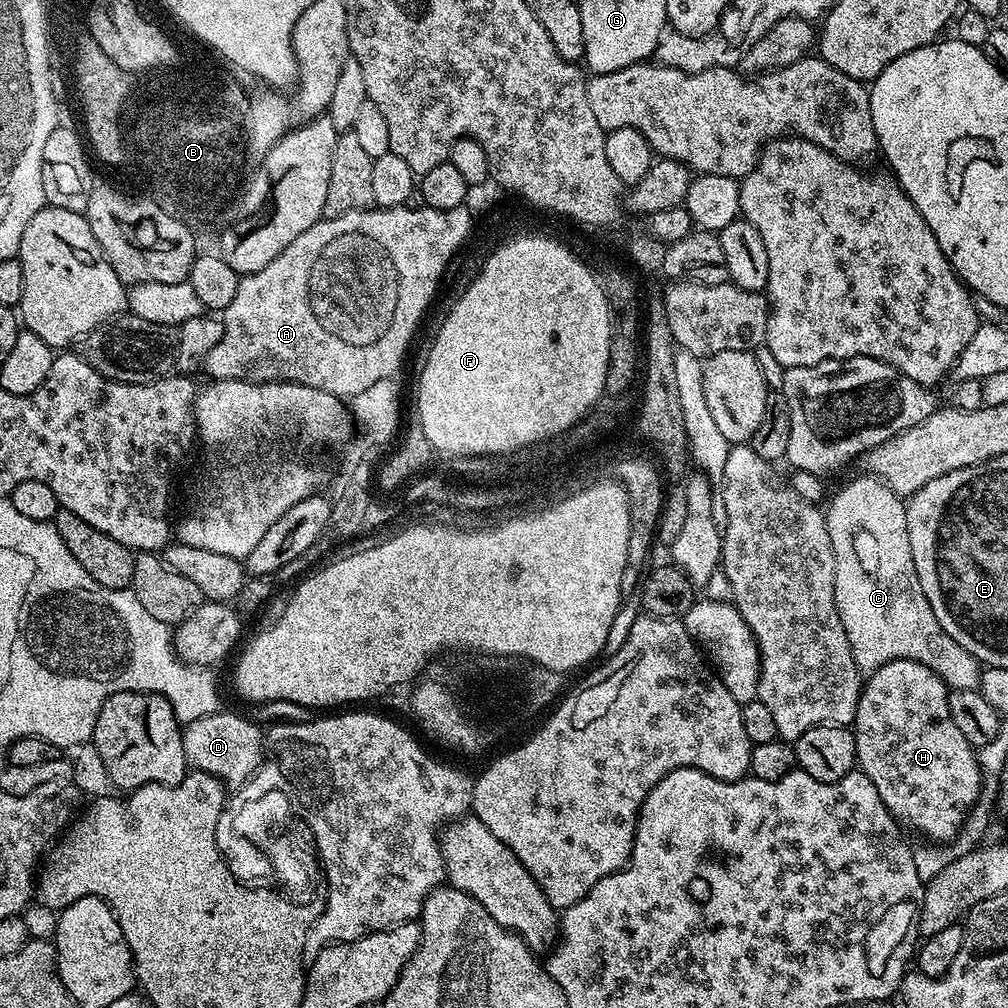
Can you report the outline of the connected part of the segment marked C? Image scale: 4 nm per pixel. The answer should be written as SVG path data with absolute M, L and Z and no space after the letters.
M872 474L863 475L858 477L857 480L850 481L832 501L829 499L827 501L827 504L829 503L828 508L826 507L830 542L832 543L834 562L836 563L834 602L838 610L838 618L842 618L842 626L846 630L846 638L850 642L850 650L852 651L856 667L860 669L861 673L870 674L891 660L917 660L922 662L922 666L930 666L930 670L934 670L934 674L942 677L945 684L949 686L955 686L962 690L979 689L982 671L980 661L975 660L966 650L962 650L962 646L958 646L958 642L954 642L954 638L950 638L950 634L946 634L946 630L942 630L942 626L938 626L938 618L934 618L934 610L930 606L930 602L926 602L926 594L922 594L922 582L918 582L918 570L914 570L914 554L910 550L910 534L906 530L905 501L897 496L894 490L890 490L890 486L883 479L877 478Z

